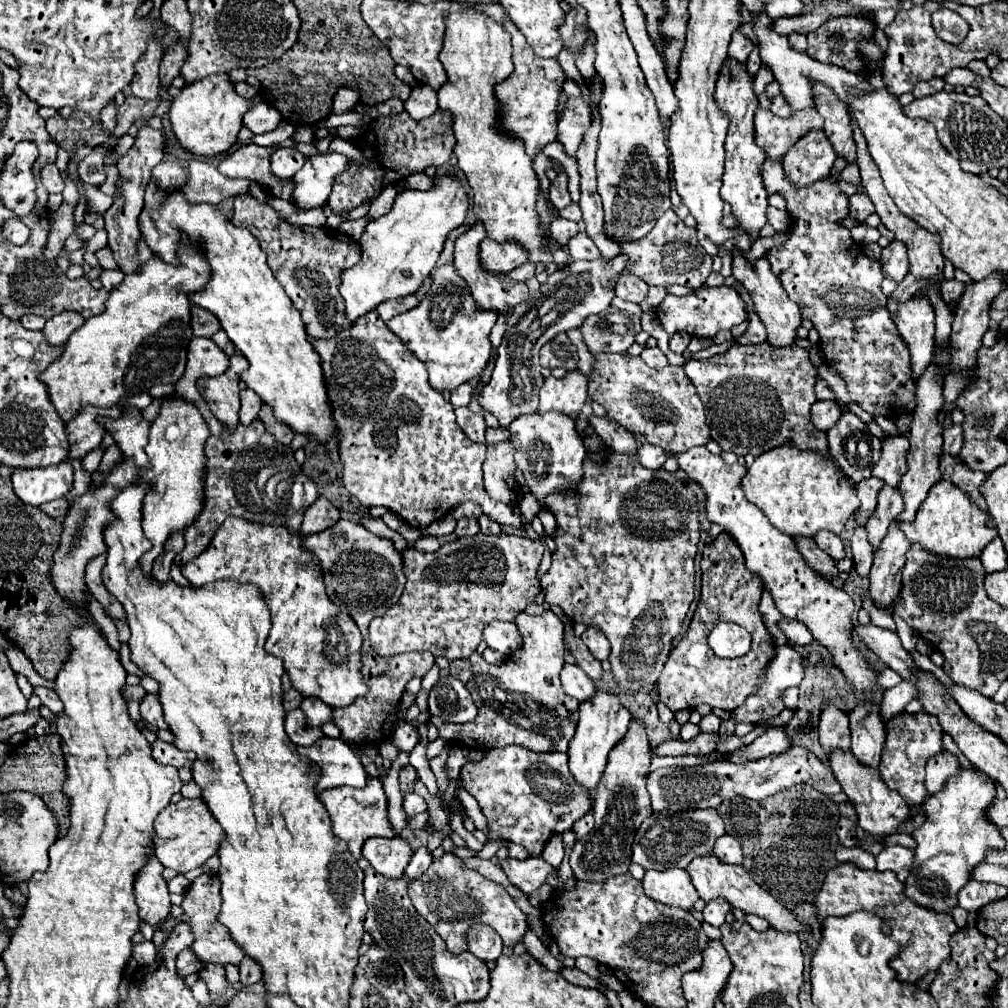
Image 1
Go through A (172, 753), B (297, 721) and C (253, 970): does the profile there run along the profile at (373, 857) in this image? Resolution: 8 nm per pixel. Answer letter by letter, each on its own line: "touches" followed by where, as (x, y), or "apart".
A: apart
B: apart
C: apart

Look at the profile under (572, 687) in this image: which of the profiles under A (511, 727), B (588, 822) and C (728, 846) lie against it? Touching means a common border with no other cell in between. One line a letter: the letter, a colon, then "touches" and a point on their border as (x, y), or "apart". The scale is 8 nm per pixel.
A: touches (560, 680)
B: apart
C: apart

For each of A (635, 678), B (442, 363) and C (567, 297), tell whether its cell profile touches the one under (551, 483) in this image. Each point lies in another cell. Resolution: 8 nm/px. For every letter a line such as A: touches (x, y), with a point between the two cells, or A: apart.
A: touches (576, 484)
B: apart
C: touches (520, 415)

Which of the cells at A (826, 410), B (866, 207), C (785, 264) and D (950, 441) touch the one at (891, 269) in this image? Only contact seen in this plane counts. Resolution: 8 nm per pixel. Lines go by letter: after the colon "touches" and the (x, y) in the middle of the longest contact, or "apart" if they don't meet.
A: apart
B: apart
C: touches (881, 268)
D: apart

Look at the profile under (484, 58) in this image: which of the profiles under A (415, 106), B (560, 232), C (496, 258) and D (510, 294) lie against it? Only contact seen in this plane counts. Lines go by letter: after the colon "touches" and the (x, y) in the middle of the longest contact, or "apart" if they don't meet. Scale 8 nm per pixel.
A: touches (437, 99)
B: touches (560, 245)
C: touches (511, 241)
D: touches (483, 227)

